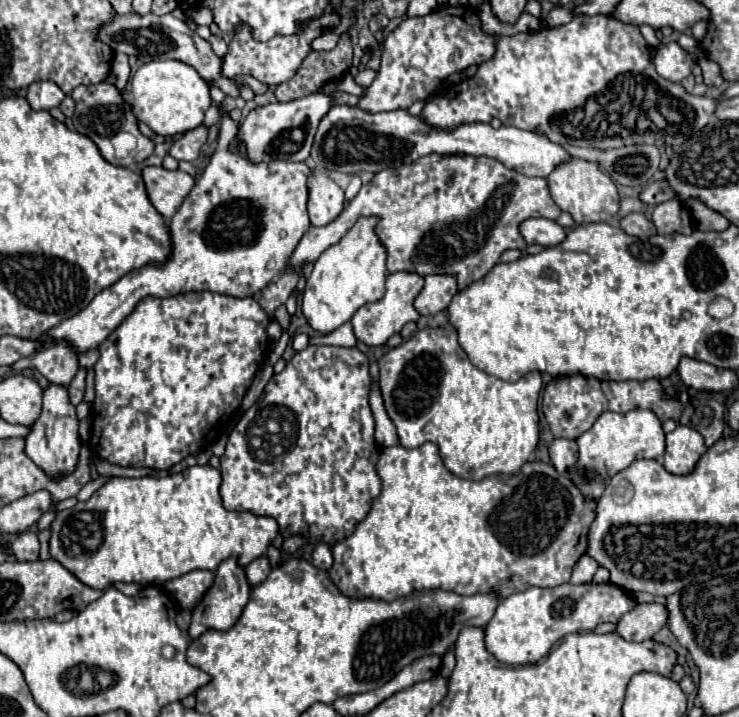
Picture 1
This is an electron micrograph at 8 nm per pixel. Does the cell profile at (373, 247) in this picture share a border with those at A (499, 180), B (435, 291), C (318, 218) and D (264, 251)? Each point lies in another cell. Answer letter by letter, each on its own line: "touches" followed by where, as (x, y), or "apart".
A: touches (351, 227)
B: apart
C: apart
D: apart

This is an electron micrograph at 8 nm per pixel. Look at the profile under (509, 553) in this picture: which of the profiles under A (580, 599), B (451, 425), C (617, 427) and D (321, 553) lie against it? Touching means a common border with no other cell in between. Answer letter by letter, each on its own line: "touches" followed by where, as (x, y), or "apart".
A: touches (531, 586)
B: touches (454, 473)
C: touches (579, 489)
D: touches (332, 557)

